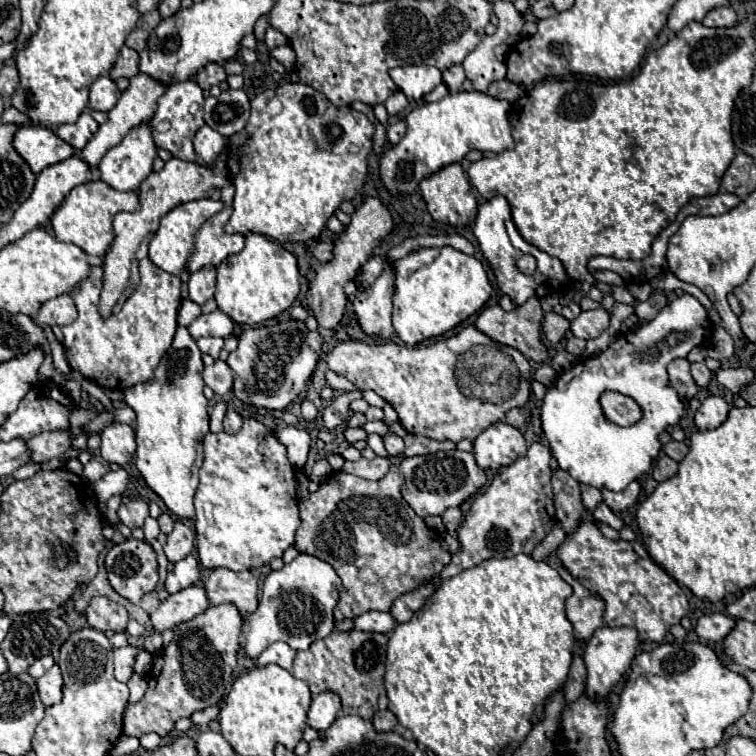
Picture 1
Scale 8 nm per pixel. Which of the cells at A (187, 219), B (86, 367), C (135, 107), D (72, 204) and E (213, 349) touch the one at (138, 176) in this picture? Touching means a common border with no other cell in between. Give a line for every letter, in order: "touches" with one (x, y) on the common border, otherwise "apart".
A: apart
B: apart
C: touches (118, 143)
D: touches (112, 187)
E: apart

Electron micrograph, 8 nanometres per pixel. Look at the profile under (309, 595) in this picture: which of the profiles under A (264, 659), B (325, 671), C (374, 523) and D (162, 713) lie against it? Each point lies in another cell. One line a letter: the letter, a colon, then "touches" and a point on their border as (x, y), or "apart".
A: touches (275, 642)
B: touches (315, 641)
C: touches (334, 572)
D: touches (242, 632)

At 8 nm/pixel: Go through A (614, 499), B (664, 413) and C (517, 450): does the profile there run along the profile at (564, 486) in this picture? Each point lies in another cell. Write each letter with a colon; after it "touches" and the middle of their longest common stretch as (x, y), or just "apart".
A: apart
B: touches (569, 474)
C: apart

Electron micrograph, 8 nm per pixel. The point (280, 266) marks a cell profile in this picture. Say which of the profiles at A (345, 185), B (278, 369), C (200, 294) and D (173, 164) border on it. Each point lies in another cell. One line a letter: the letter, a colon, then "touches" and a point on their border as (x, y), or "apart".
A: touches (264, 236)
B: touches (256, 326)
C: touches (215, 283)
D: apart

